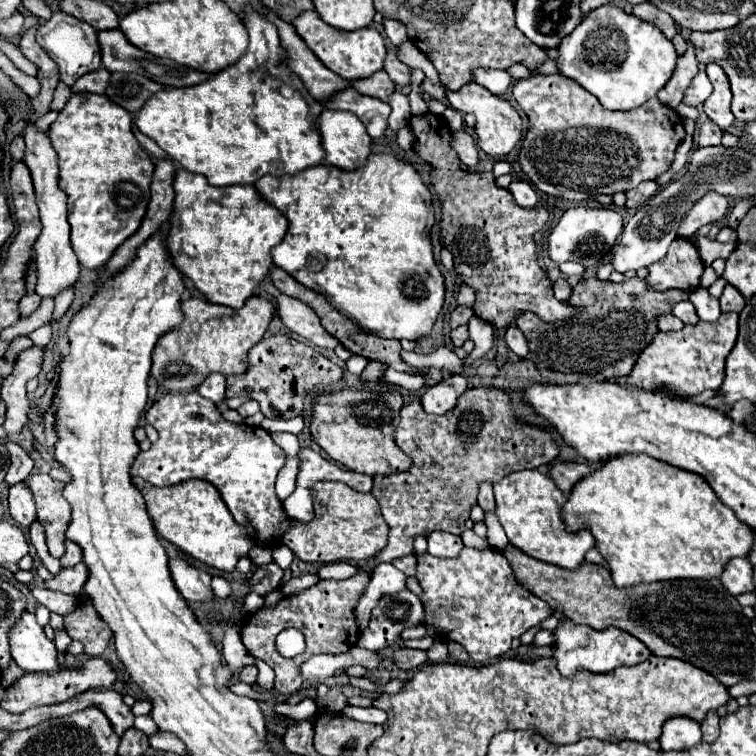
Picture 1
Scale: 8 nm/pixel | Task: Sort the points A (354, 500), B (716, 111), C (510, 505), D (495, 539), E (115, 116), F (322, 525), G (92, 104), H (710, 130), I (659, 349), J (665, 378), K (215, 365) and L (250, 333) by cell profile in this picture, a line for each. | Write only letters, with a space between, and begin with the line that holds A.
A F
B
C
D
E G
H
I J
K L

